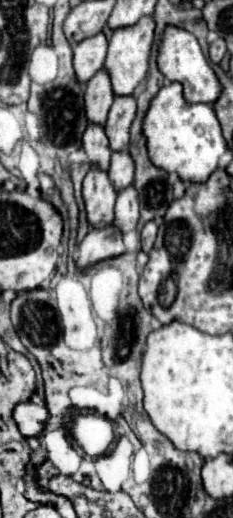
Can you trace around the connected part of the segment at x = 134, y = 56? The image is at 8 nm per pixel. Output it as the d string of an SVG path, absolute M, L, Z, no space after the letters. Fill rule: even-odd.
M144 16L134 26L116 28L114 34L110 36L110 46L108 46L108 56L106 56L104 66L110 72L110 78L114 80L116 94L122 94L122 96L132 94L134 88L138 86L138 82L142 78L146 78L148 66L150 66L150 52L152 52L152 44L154 44L154 30L156 30L154 18Z

